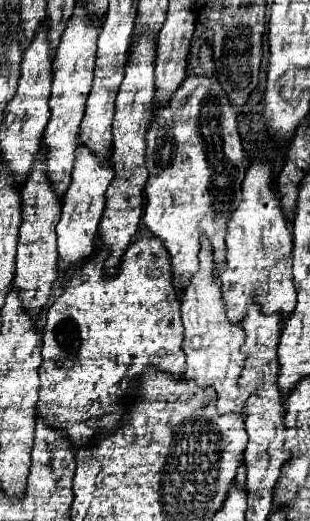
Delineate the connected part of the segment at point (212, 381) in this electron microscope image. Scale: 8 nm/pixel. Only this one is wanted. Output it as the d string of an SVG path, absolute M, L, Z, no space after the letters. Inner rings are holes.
M201 236L199 270L193 276L189 276L189 284L181 290L181 318L185 326L183 352L187 356L185 376L195 380L199 386L213 386L219 396L217 408L221 414L225 414L241 410L245 406L245 400L249 398L249 390L243 390L239 386L239 378L247 362L247 356L241 352L245 340L245 334L241 330L243 326L239 322L233 324L227 318L219 276L221 270L215 270L211 242L207 242L207 238Z

